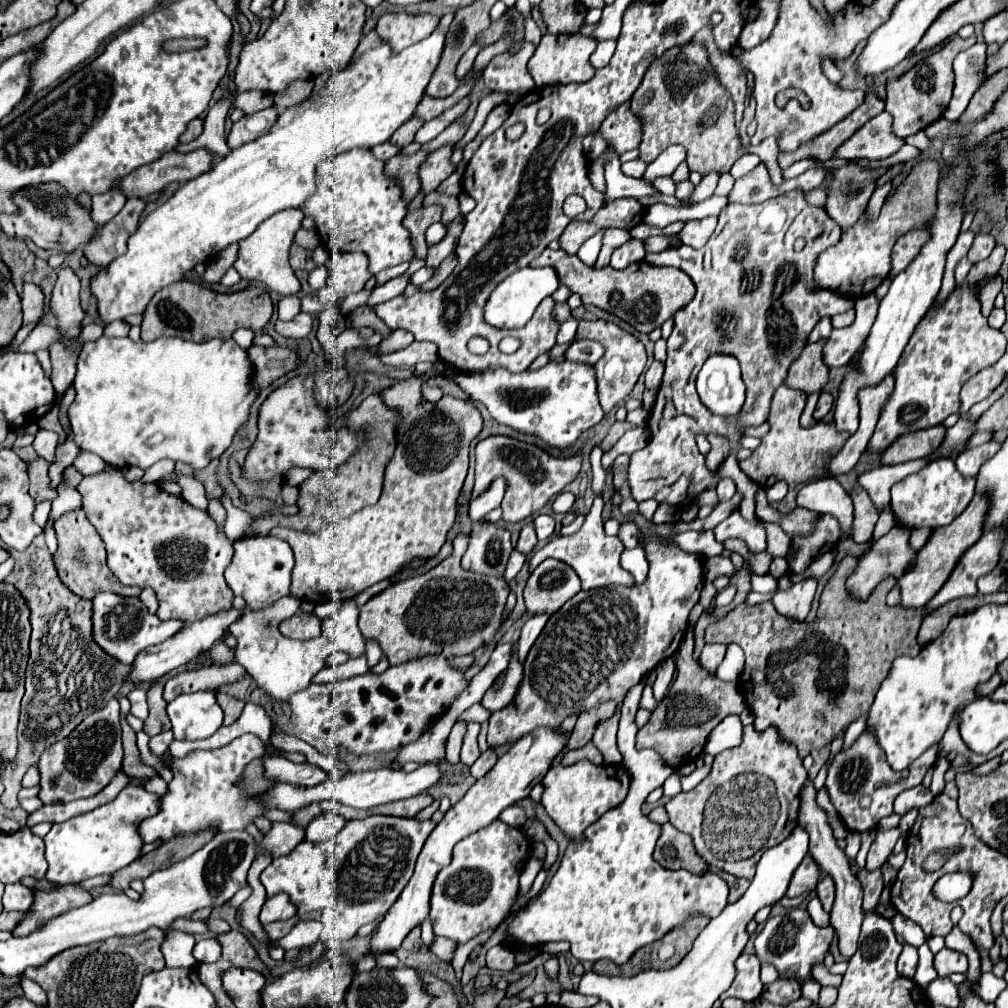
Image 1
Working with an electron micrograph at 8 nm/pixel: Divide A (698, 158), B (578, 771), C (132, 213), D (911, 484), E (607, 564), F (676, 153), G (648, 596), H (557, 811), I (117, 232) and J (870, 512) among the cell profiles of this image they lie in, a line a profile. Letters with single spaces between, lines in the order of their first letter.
A
B H
C I
D
E
F
G
J

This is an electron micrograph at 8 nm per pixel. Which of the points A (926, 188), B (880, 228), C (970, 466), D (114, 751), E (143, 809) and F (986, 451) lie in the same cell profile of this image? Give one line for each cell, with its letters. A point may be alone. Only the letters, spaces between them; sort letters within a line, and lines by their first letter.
A B
C F
D
E

